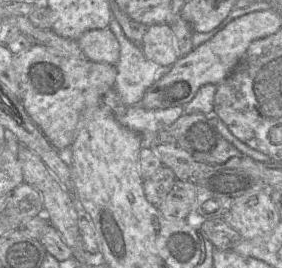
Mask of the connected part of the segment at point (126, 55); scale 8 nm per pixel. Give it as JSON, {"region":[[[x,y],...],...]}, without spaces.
{"region":[[[114,17],[111,18],[108,29],[115,35],[120,46],[113,89],[126,107],[139,105],[145,91],[166,75],[171,66],[162,66],[148,60],[140,46],[127,39]]]}

